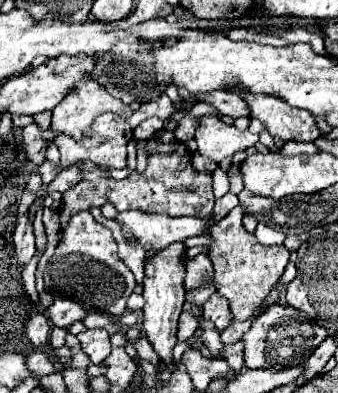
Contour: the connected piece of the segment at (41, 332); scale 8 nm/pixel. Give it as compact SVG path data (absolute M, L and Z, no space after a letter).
M41 313L33 315L33 317L27 321L27 327L25 327L25 333L27 333L27 337L29 337L29 341L31 341L33 347L43 347L43 345L47 345L47 341L49 341L49 331L51 331L51 325L49 325L47 317L41 315Z

